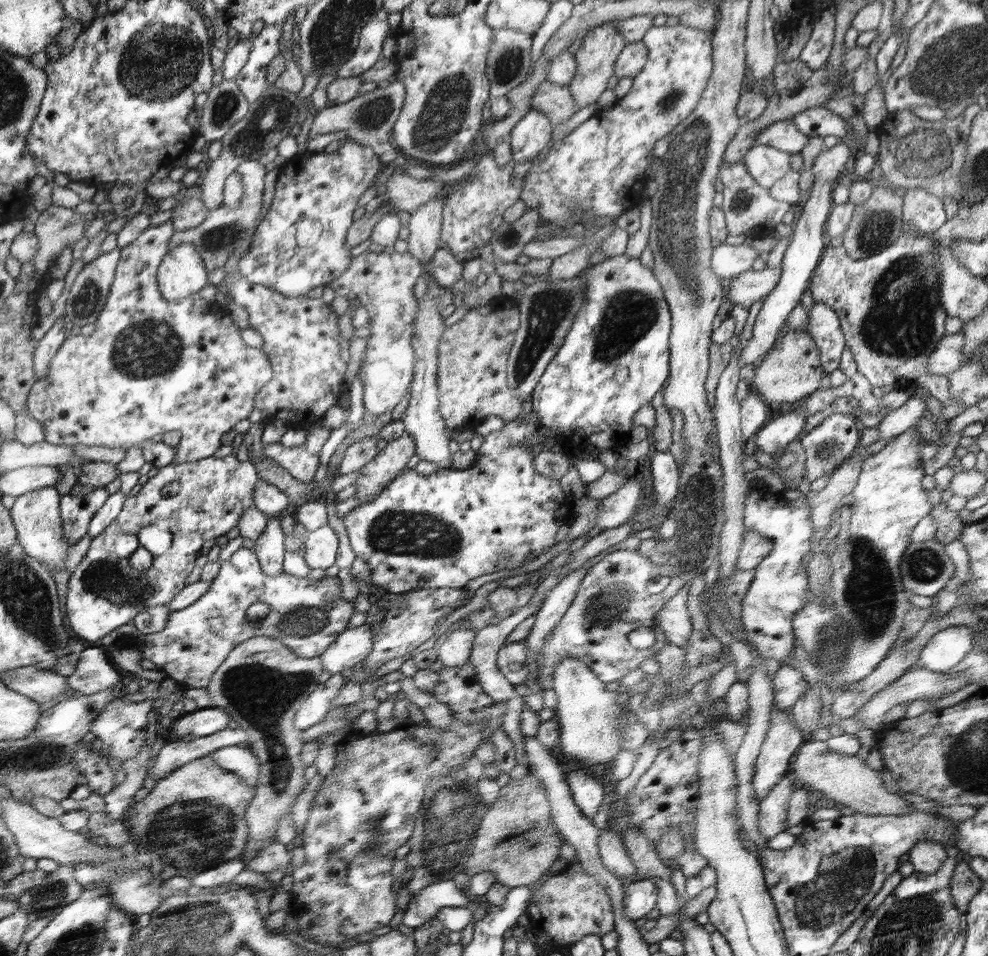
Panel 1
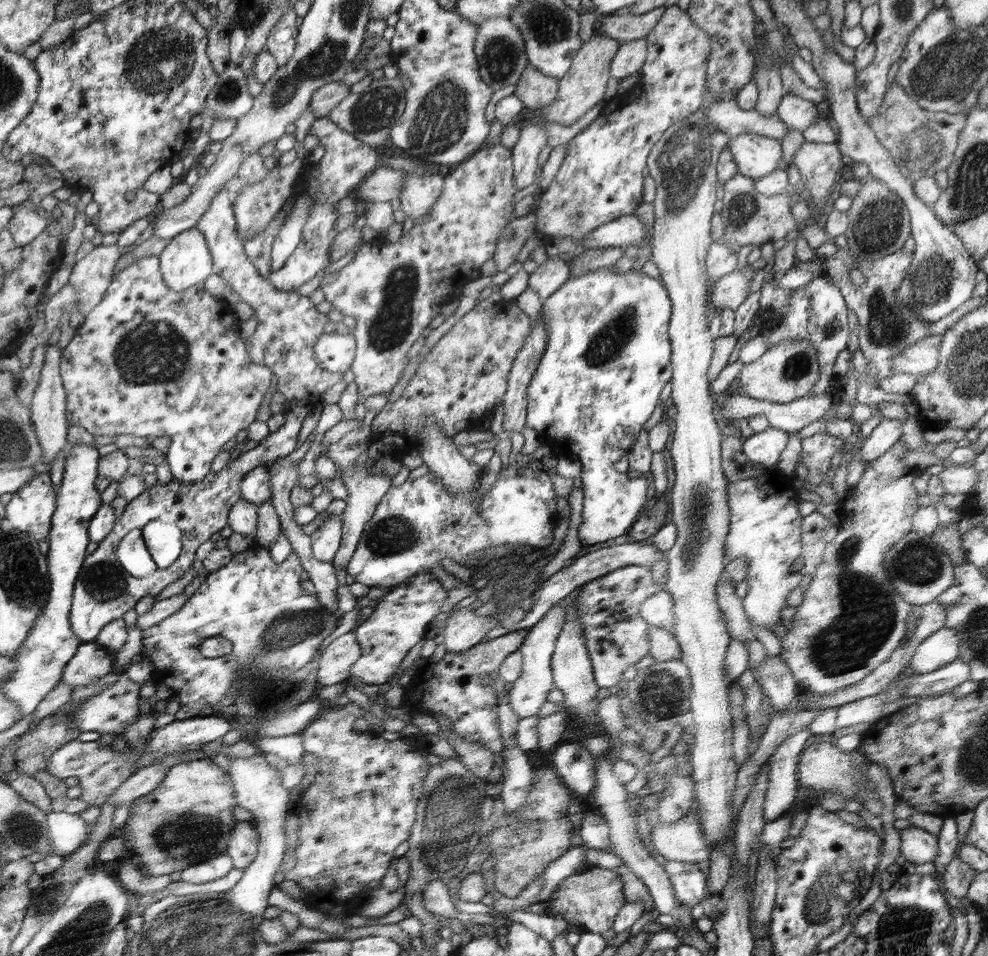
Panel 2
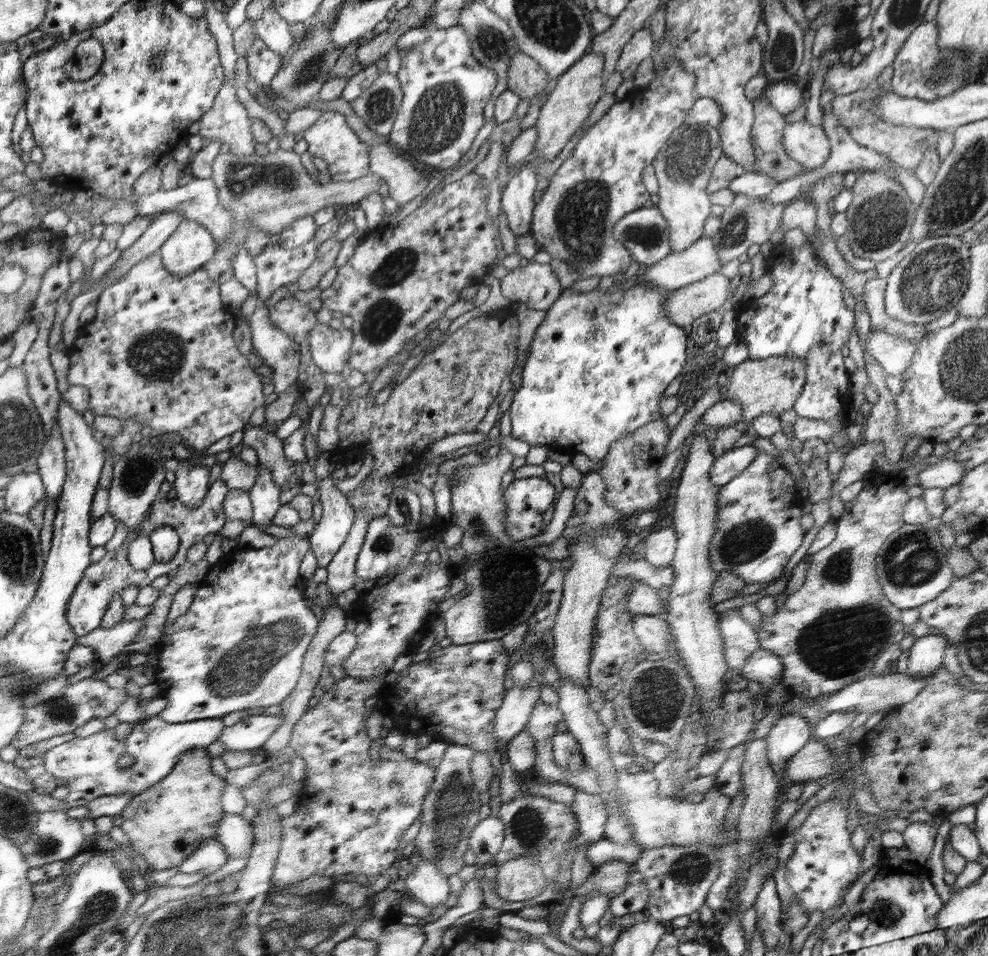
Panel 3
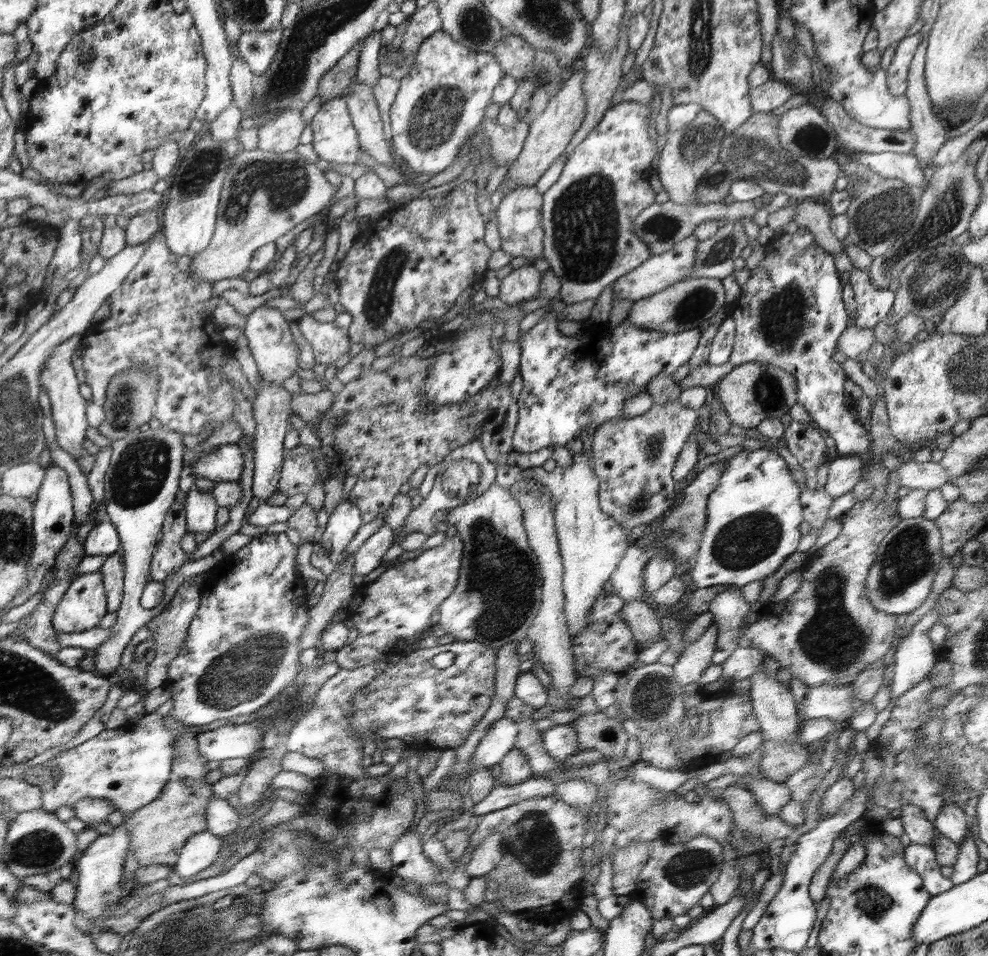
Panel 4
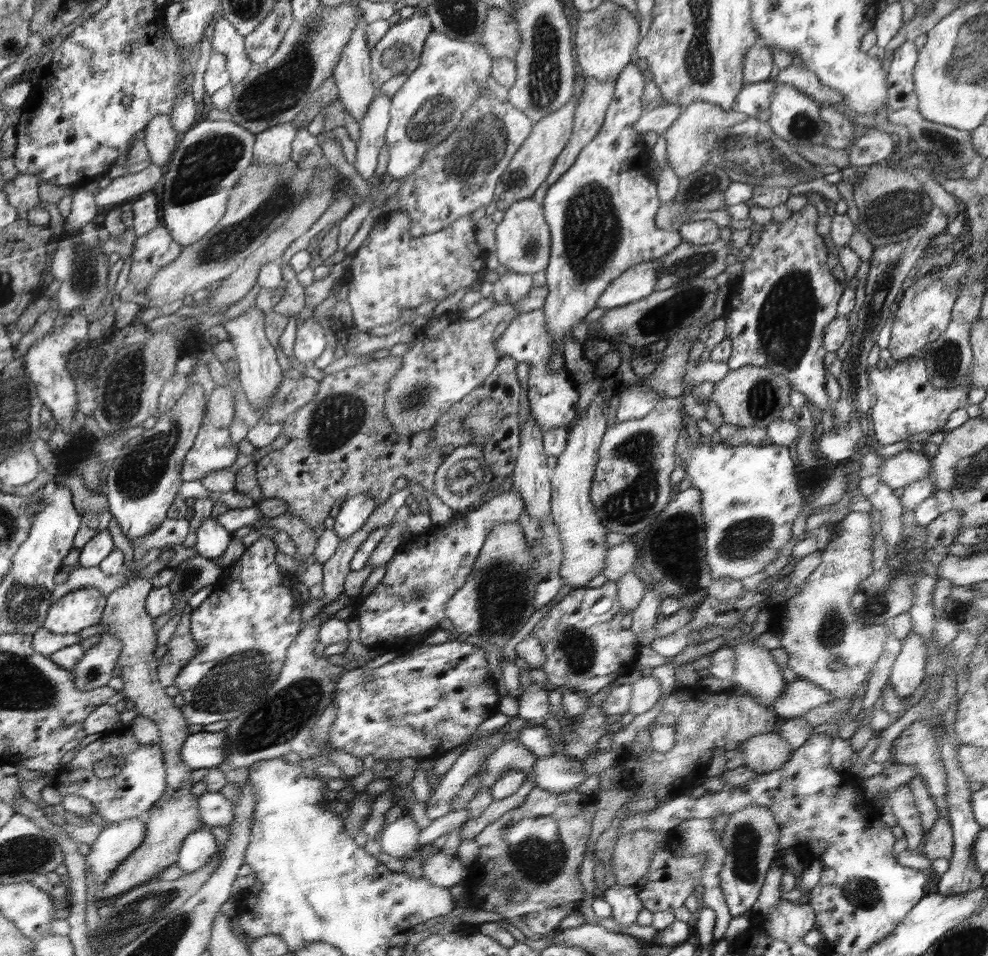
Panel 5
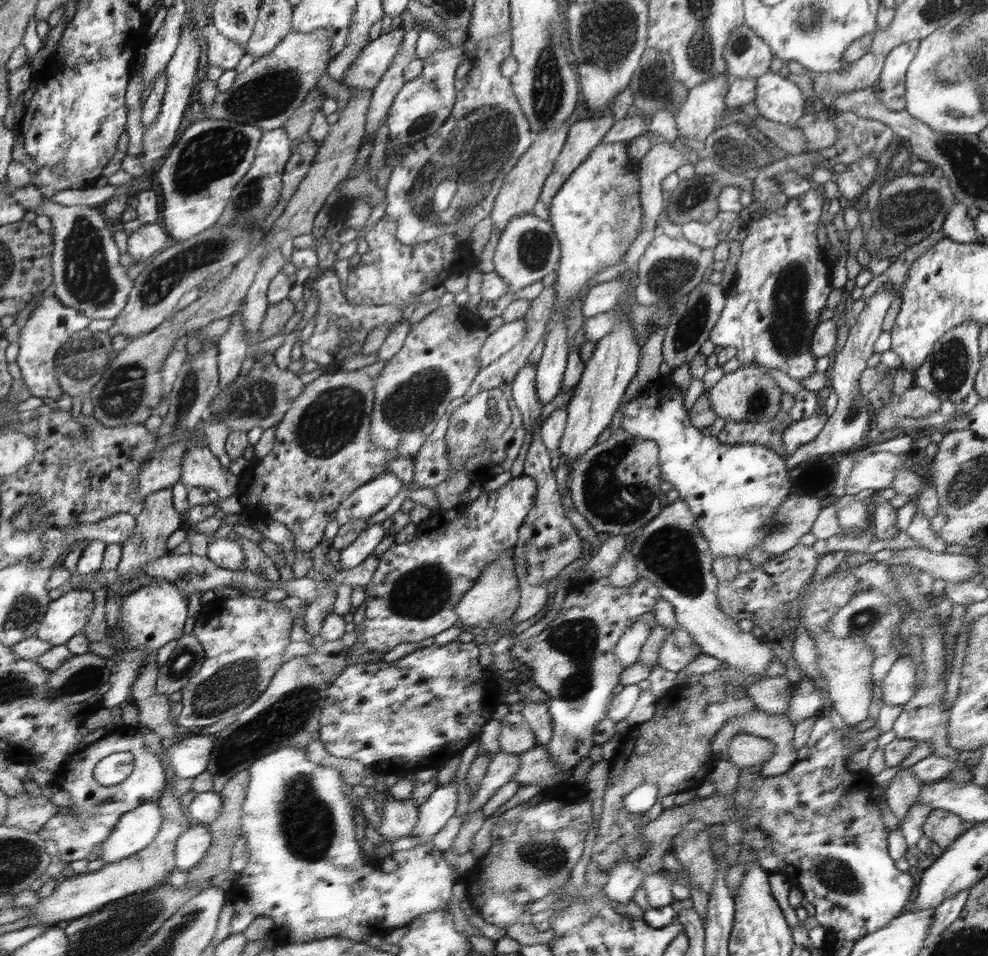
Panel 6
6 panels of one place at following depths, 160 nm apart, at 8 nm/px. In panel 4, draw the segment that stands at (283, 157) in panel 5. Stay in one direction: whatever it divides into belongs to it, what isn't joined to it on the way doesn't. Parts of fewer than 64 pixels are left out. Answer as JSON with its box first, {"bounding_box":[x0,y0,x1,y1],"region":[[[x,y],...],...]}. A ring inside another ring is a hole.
{"bounding_box":[258,110,306,154],"region":[[[280,110],[278,116],[259,128],[258,148],[276,154],[296,150],[306,128],[306,120],[302,118],[302,114],[303,111],[300,110]]]}

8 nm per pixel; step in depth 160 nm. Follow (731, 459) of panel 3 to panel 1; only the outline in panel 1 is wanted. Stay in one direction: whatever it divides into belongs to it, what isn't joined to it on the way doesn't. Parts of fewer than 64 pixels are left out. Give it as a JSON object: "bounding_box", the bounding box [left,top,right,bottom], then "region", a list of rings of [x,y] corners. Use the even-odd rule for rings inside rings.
{"bounding_box":[756,411,806,452],"region":[[[792,411],[772,416],[757,432],[756,446],[764,452],[784,452],[787,444],[798,438],[806,421],[804,411]]]}

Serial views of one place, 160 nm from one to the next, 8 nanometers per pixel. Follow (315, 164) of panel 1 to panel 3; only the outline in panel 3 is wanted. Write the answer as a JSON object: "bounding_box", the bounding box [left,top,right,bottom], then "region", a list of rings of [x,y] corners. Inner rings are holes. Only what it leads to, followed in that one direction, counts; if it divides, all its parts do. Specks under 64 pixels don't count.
{"bounding_box":[254,112,370,303],"region":[[[322,112],[320,119],[311,128],[304,130],[303,136],[303,148],[312,157],[318,157],[326,161],[333,182],[352,182],[370,172],[368,146],[348,126],[346,118],[342,114]],[[314,238],[289,250],[266,245],[254,258],[257,267],[256,292],[260,294],[260,302],[264,303],[280,286],[296,283],[316,260],[319,245]]]}

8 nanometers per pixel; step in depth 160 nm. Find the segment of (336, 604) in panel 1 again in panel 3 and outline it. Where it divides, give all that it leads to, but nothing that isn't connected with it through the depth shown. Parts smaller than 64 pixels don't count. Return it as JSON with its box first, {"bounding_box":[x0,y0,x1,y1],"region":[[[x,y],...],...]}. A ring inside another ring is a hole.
{"bounding_box":[153,536,318,723],"region":[[[292,536],[285,538],[277,538],[276,544],[270,548],[249,549],[236,548],[226,549],[222,557],[208,569],[206,577],[198,583],[198,592],[195,594],[194,602],[188,608],[188,612],[174,620],[172,628],[166,630],[168,638],[164,639],[159,648],[153,654],[153,666],[155,669],[155,678],[162,688],[162,695],[168,700],[168,704],[163,711],[159,713],[159,717],[165,719],[169,723],[183,723],[199,721],[202,719],[222,719],[230,712],[238,712],[238,710],[250,711],[266,711],[276,710],[281,705],[282,700],[292,692],[292,688],[296,686],[298,678],[300,678],[300,664],[304,658],[304,652],[311,644],[312,636],[316,633],[318,620],[314,616],[314,612],[306,606],[304,594],[300,588],[296,588],[294,584],[300,580],[300,562],[304,558],[304,554],[310,550],[310,544],[306,538]]]}

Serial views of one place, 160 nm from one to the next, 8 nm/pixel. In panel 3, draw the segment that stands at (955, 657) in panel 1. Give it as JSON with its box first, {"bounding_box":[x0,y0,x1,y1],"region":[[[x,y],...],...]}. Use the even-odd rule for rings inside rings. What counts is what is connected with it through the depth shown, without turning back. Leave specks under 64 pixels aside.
{"bounding_box":[906,635,947,677],"region":[[[927,635],[916,638],[909,648],[906,674],[913,677],[930,677],[940,668],[946,652],[947,638],[944,635]]]}

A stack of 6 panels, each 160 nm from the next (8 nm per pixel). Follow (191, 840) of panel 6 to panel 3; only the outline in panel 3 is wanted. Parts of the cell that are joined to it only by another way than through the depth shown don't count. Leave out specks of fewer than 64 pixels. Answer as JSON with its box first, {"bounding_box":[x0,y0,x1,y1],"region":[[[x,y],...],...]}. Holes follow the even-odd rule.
{"bounding_box":[177,838,227,874],"region":[[[217,838],[206,839],[177,869],[186,874],[213,873],[226,864],[227,852]]]}

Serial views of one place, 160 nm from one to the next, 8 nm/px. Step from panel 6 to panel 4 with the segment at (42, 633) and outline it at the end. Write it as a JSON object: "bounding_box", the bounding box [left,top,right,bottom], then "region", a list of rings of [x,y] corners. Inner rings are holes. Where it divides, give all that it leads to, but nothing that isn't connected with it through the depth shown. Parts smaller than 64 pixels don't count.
{"bounding_box":[53,572,106,633],"region":[[[100,572],[75,578],[53,615],[57,633],[85,632],[106,616],[104,576]]]}

